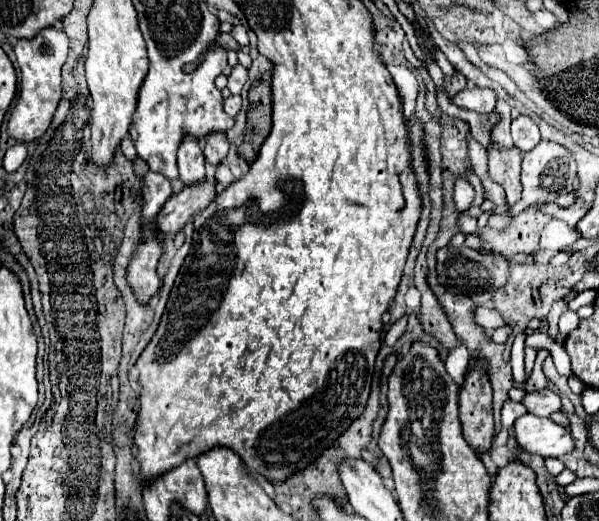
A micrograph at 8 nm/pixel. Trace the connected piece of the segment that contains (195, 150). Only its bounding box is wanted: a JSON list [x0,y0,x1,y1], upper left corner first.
[177,138,205,186]

